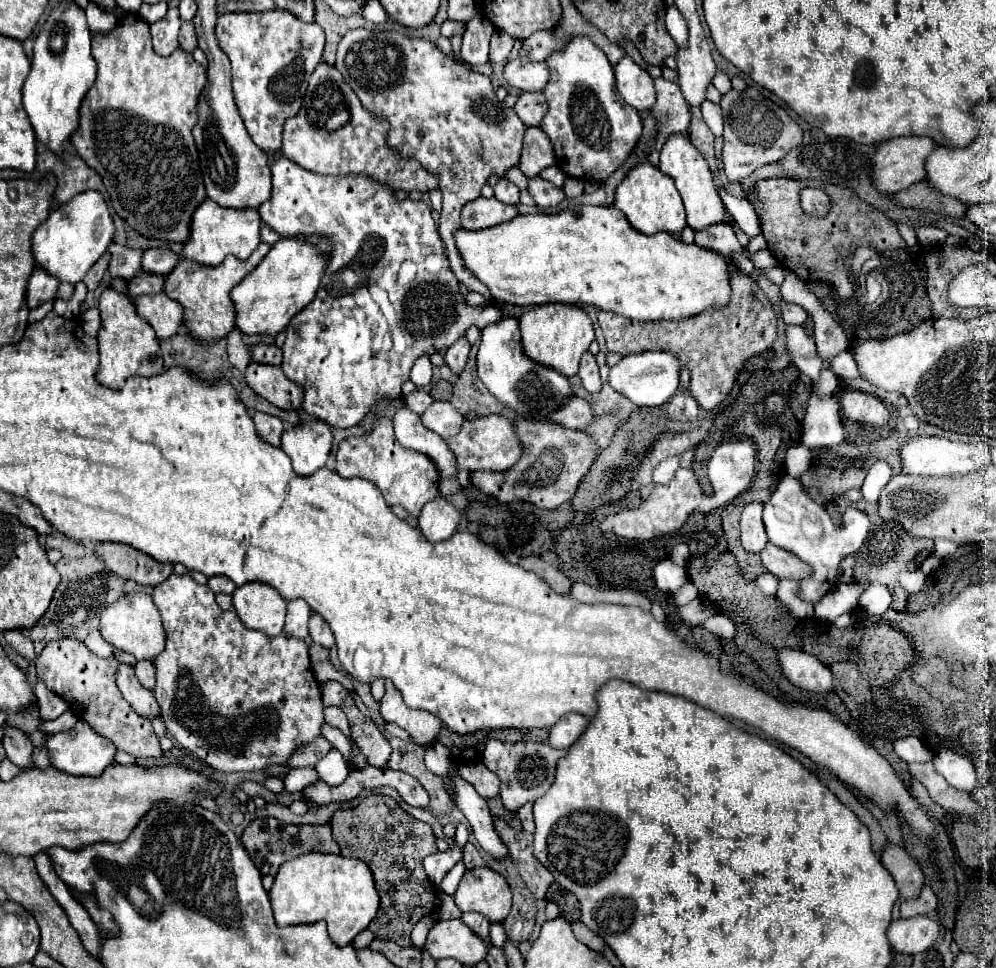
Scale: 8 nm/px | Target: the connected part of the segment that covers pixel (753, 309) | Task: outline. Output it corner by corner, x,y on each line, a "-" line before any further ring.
732,259
728,261
732,297
722,307
708,307
698,315
680,321
632,321
608,311
598,311
598,325
604,331
608,351
632,355
642,351
672,351
690,369
690,393
702,409
714,409
732,391
744,361
766,351
778,337
778,317
774,305
758,283
746,275

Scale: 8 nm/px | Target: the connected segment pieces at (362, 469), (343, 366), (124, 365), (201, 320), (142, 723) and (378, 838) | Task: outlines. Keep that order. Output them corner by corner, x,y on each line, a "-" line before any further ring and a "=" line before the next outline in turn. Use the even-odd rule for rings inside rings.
376,415
374,429
362,437
342,439
336,451
336,467
334,471
340,477
362,477
372,481
384,495
386,503
400,505
408,511
408,515
418,517
422,507
438,495
440,473
432,459
414,449
406,449
398,443
392,429
392,419
386,415
=
278,157
272,163
272,197
270,201
266,201
264,205
258,207
258,213
262,217
262,221
272,227
274,231
278,231
282,237
310,237
310,235
322,235
330,241
330,251
326,251
328,255
328,265
320,283
320,289
314,297
314,301
300,313
296,313
296,317
292,317
288,329
286,329
286,343
282,347
284,351
284,361
282,361
282,369
284,373
296,381
300,387
304,387
304,411
330,423
334,428
349,428
357,425
362,421
364,413
370,411
370,407
374,405
374,401
382,401
382,397
400,397
402,395
402,383
408,381
410,377
410,369
414,365
414,361
422,355
432,355
438,353
442,349
448,349
450,345
454,345
460,337
464,337
464,333
468,331
468,327
476,325
478,329
484,329
484,325
488,325
490,321
496,321
502,317
498,307
472,307
466,303
464,295
460,293
460,283
454,277
450,265
448,265
448,257
446,257
446,249
444,243
438,235
438,227
432,219
432,209
428,203
424,201
412,201
412,199
404,199
398,201
394,195
394,189
388,189
388,185
384,185
382,181
368,177
368,175
342,175
342,177
332,177
332,175
314,175
310,171
306,171
300,165
294,165
290,159
286,157
-
410,327
418,327
418,333
410,331
=
104,289
100,297
100,331
98,331
98,351
100,351
100,365
96,371
98,383
110,387
110,389
122,389
126,379
132,375
144,375
152,377
156,373
164,371
164,361
158,345
156,333
150,329
150,325
136,315
134,303
128,295
118,293
114,289
=
260,243
260,249
248,259
248,261
236,261
236,257
226,257
222,265
216,267
204,267
200,263
194,263
190,259
180,259
176,267
166,275
164,283
164,293
178,301
184,309
184,327
188,329
188,335
198,341
198,343
212,343
218,339
224,339
232,329
234,329
234,309
232,309
232,299
230,291
236,287
256,265
268,255
270,245
=
60,639
60,641
50,641
44,647
44,651
36,657
34,665
36,665
36,677
42,679
48,689
58,693
70,705
76,717
88,721
92,729
96,729
96,733
108,737
118,749
128,751
138,759
140,757
154,759
162,755
158,737
154,735
150,721
140,717
116,687
118,661
114,657
100,659
84,643
76,639
=
368,795
352,809
338,809
332,817
332,833
344,857
362,859
374,877
380,895
380,909
368,929
376,939
390,939
410,947
410,931
424,917
436,911
438,889
426,877
422,859
436,853
432,829
404,813
400,805
386,795

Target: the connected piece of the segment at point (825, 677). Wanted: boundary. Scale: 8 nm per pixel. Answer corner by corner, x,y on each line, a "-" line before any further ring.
780,649
780,667
790,683
804,691
826,693
832,689
832,671
804,651

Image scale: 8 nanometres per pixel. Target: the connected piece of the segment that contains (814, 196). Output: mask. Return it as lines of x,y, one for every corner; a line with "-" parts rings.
804,189
802,193
802,209
808,215
824,217
828,213
828,197
820,189

